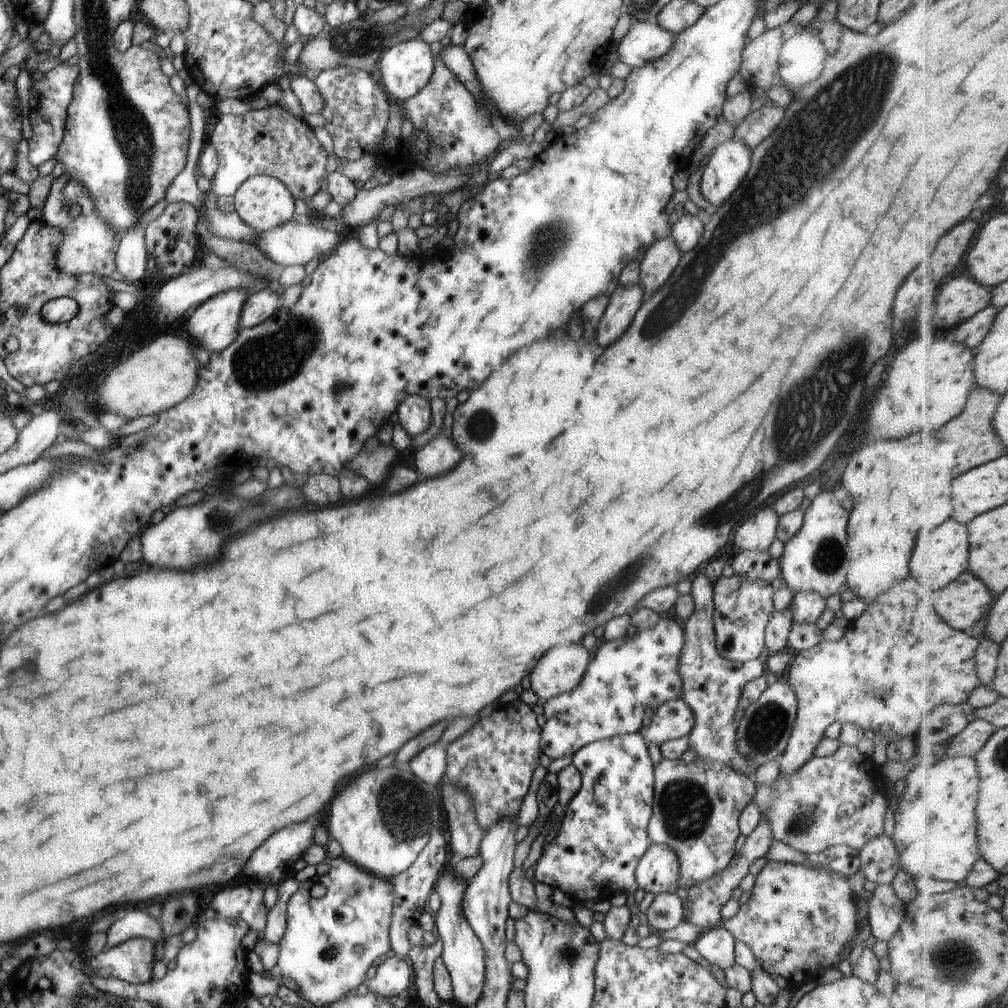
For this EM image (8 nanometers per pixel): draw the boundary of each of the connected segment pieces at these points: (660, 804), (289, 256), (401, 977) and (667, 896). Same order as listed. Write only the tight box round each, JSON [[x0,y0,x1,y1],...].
[[647,757,754,890],[252,220,342,268],[365,955,412,998],[646,892,685,934]]

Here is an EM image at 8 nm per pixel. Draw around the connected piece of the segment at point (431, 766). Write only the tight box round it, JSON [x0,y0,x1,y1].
[410,742,447,785]

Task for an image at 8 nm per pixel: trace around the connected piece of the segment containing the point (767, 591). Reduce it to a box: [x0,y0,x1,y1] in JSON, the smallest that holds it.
[714,573,775,663]

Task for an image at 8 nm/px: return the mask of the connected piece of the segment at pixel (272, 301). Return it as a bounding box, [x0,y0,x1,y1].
[239,287,281,330]

